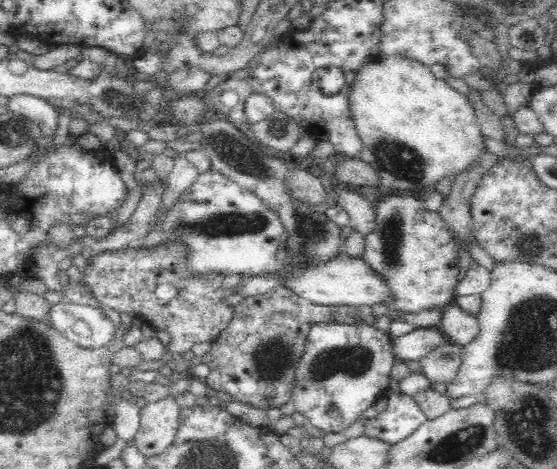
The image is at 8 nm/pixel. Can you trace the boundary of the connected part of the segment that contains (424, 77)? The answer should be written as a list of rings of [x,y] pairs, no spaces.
[[[377,49],[369,54],[358,67],[355,77],[352,79],[351,85],[347,92],[348,109],[352,115],[356,134],[360,137],[362,146],[360,147],[357,157],[367,163],[371,169],[375,169],[378,173],[378,183],[383,187],[391,187],[395,191],[425,191],[439,182],[443,178],[453,179],[455,174],[470,166],[476,157],[485,150],[482,144],[482,131],[474,116],[474,109],[470,106],[465,95],[456,91],[455,88],[447,84],[445,78],[436,78],[431,72],[430,66],[419,62],[419,60],[405,56],[403,54],[384,54]]]

